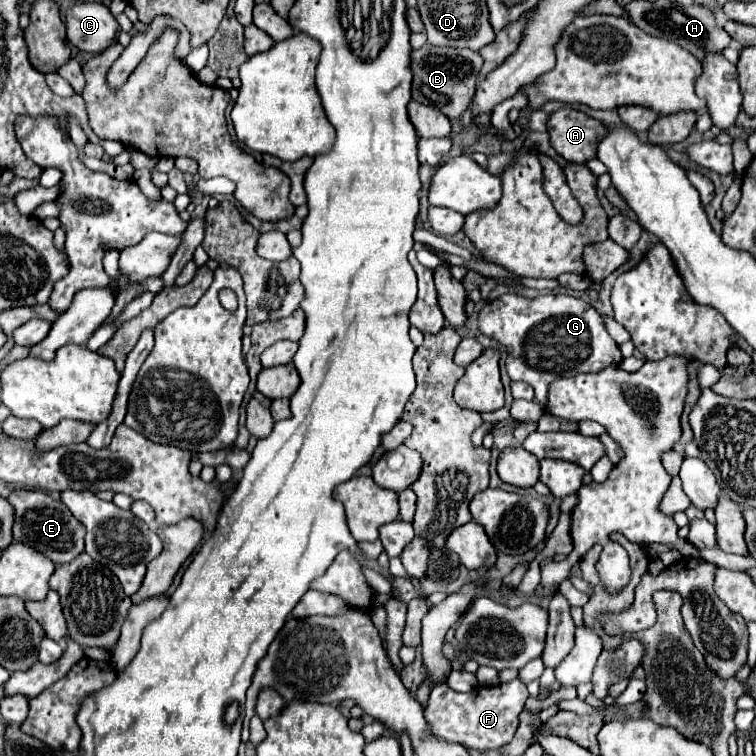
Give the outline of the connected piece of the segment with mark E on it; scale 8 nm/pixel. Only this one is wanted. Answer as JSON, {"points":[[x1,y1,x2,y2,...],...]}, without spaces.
{"points":[[25,489,13,491,7,499,15,507,15,525,13,525,15,541,37,549,39,553,49,557,55,565,65,565,83,553,85,527,69,513,69,509,61,501,49,497,43,491,25,491]]}

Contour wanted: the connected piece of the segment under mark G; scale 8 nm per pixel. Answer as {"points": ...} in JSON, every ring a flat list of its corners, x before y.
{"points":[[505,293,495,301,485,303,485,307,479,311,479,331,507,349,509,377,513,381,529,383,535,389,537,403,543,407,547,405,547,389,555,379,579,373,599,373,613,363,621,363,619,345,605,331,601,315,587,301,573,295,539,295,535,299,527,299,517,293]]}

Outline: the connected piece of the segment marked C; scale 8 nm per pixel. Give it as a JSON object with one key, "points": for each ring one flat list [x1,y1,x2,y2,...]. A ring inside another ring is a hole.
{"points":[[77,3,65,15,67,39,85,53,101,53,117,43,119,23,101,3]]}

